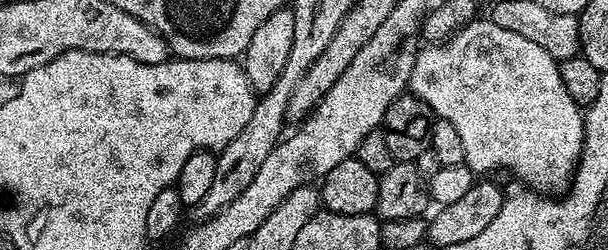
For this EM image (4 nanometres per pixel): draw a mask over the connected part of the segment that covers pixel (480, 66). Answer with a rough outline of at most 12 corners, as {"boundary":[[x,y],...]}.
{"boundary":[[475,18],[409,91],[476,174],[562,194],[586,145],[559,61]]}

